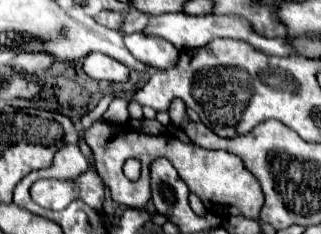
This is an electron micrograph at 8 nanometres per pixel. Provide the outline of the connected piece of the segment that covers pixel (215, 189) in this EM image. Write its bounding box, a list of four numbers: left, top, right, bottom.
[85,120,263,218]

